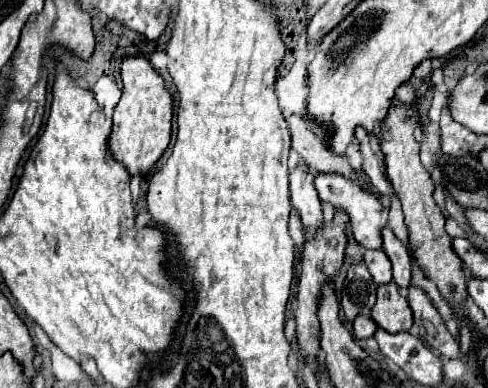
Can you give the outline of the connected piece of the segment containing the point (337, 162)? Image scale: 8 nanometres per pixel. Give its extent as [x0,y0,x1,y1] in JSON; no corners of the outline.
[289,116,373,192]

